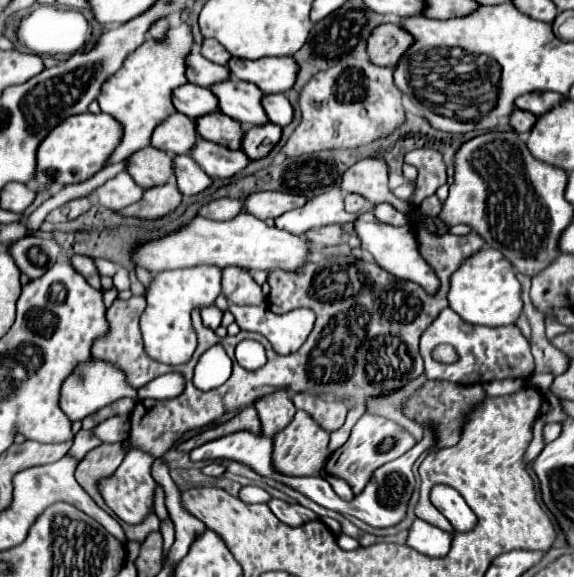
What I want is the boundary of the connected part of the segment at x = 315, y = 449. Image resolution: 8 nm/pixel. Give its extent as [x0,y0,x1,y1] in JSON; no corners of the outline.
[272,410,328,476]

